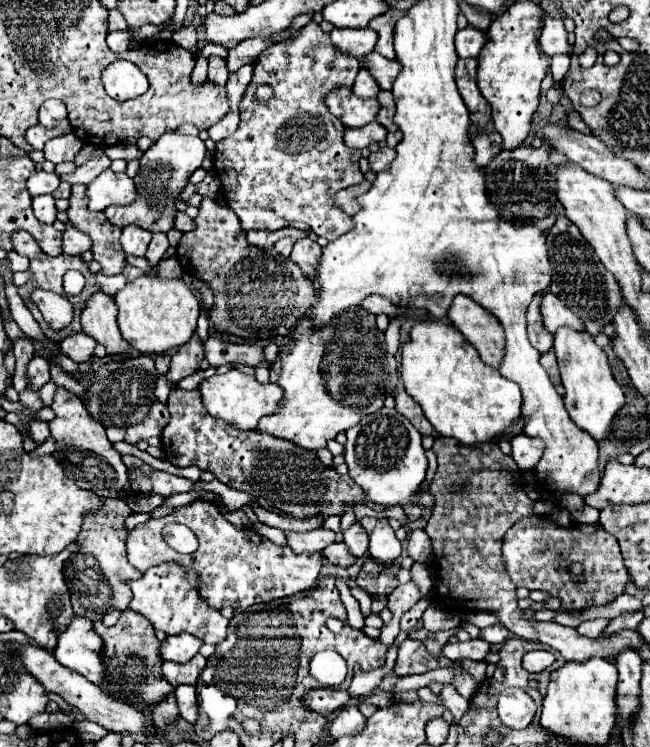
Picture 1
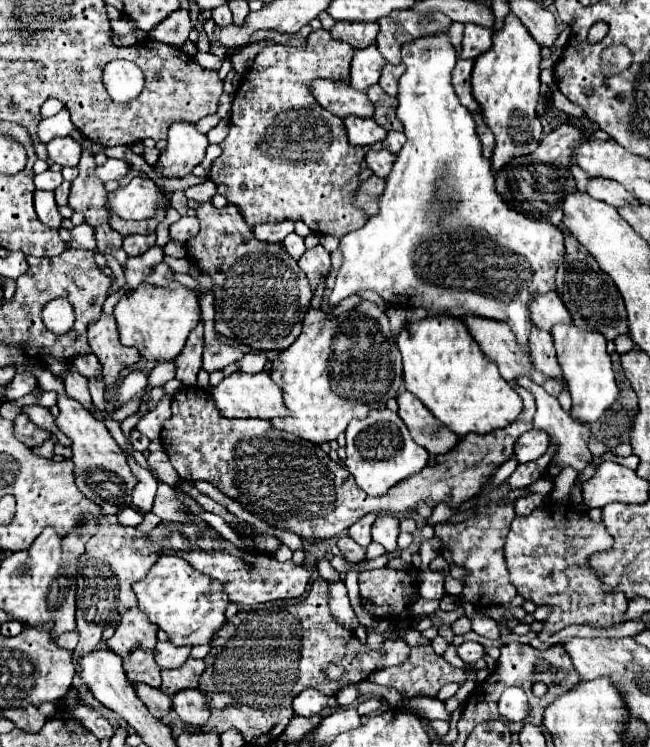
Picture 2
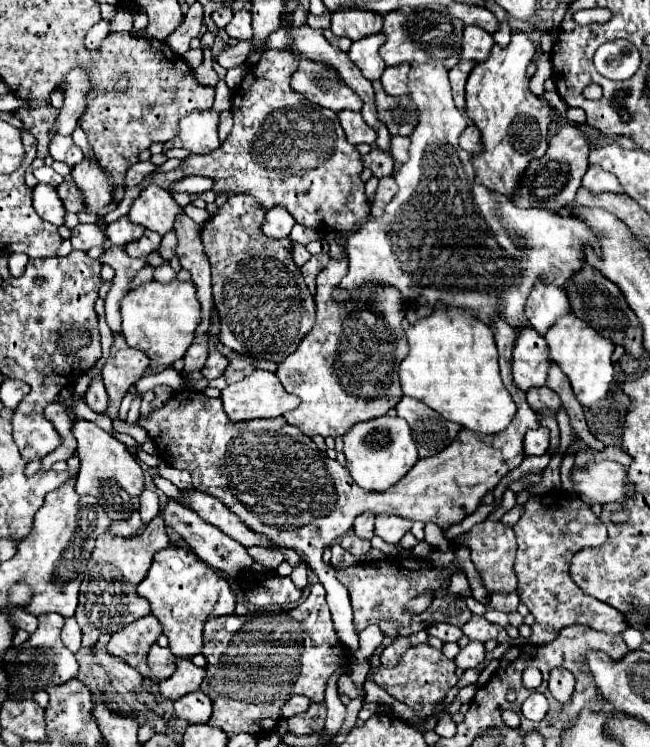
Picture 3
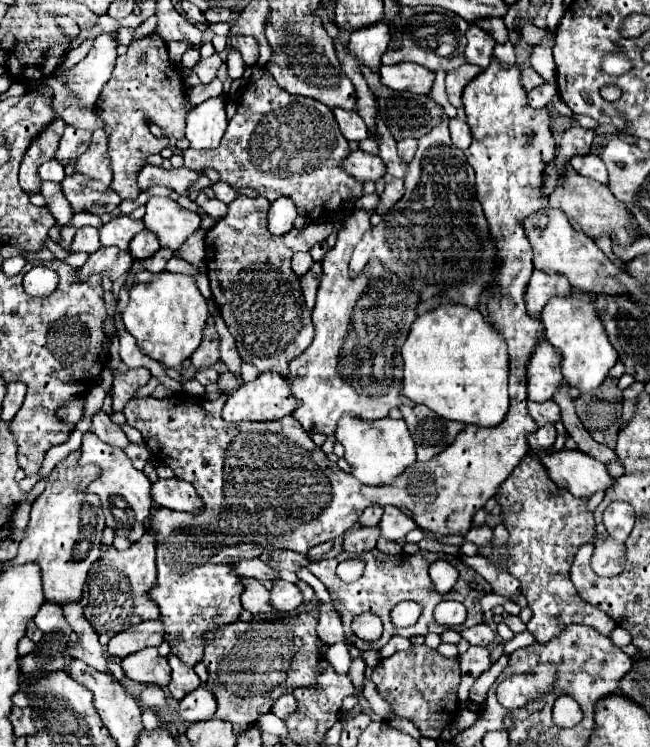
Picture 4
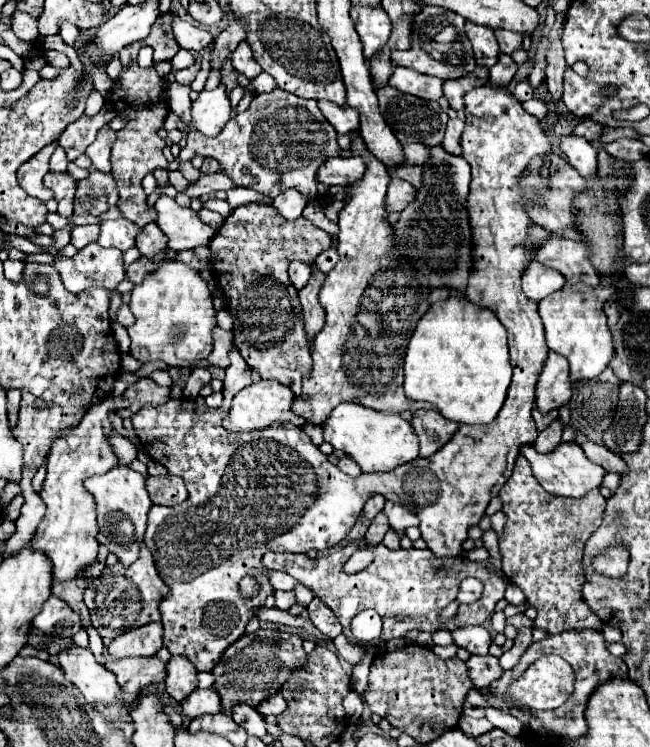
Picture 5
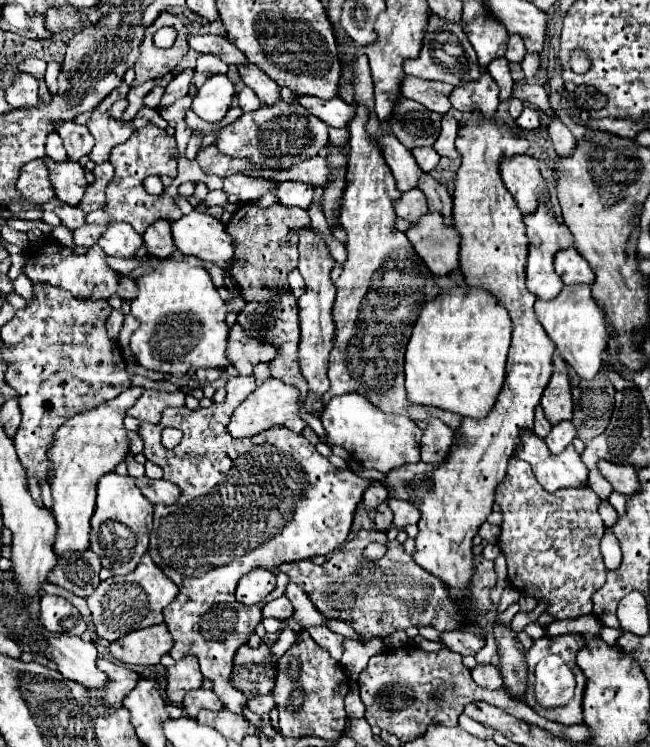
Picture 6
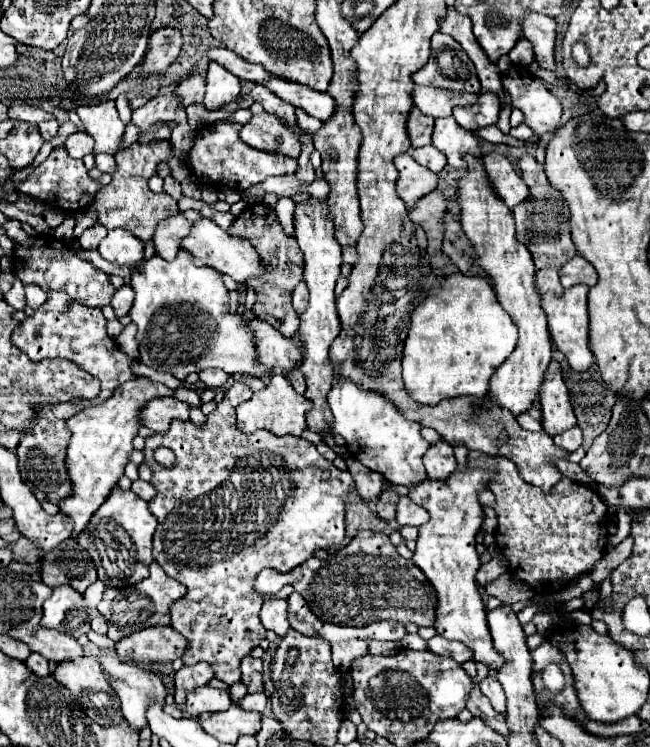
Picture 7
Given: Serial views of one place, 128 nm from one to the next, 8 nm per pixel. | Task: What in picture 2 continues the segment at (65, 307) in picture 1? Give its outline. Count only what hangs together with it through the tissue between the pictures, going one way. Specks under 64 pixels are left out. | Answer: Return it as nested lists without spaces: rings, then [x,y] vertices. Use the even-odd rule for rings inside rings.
[[[52,300],[48,302],[48,306],[44,306],[42,320],[50,332],[64,334],[72,328],[72,320],[74,320],[72,306],[66,300]]]

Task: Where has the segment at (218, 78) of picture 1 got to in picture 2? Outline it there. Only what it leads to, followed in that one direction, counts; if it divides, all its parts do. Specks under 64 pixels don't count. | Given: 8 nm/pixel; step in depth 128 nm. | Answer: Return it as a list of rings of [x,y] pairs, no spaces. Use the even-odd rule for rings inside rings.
[[[196,52],[194,54],[194,60],[202,66],[202,68],[206,68],[206,70],[218,70],[220,68],[220,58],[218,56],[214,56],[214,54],[210,54],[210,52]]]

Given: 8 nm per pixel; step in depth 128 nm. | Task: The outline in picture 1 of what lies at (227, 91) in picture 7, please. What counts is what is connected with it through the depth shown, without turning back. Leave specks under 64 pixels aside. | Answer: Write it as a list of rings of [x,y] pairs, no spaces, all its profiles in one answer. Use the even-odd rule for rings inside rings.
[[[166,132],[156,140],[156,144],[144,152],[140,158],[140,170],[134,178],[138,198],[124,208],[106,208],[104,214],[110,220],[110,224],[124,228],[130,224],[136,224],[148,232],[168,232],[174,226],[176,216],[176,202],[180,200],[182,188],[188,184],[188,178],[194,170],[202,166],[206,154],[206,146],[198,136],[186,136],[180,132]]]

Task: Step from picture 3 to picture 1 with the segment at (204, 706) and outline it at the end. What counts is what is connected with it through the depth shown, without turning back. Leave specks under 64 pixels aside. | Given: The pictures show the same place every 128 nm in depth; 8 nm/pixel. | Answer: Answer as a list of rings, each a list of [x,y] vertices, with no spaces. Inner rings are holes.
[[[178,686],[174,690],[176,694],[176,702],[178,702],[178,710],[180,716],[194,724],[198,720],[198,702],[196,702],[196,688],[194,686]]]

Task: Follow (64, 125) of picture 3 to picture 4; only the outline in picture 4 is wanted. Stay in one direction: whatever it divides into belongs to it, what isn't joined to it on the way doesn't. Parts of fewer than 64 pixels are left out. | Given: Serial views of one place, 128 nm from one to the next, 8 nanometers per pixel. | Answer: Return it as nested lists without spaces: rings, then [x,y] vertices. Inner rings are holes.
[[[100,34],[94,40],[94,46],[90,48],[88,56],[76,64],[74,68],[66,70],[64,74],[70,74],[68,84],[72,88],[72,94],[80,98],[86,108],[92,108],[98,100],[98,94],[102,86],[108,82],[114,62],[116,62],[116,48],[118,48],[118,34]]]

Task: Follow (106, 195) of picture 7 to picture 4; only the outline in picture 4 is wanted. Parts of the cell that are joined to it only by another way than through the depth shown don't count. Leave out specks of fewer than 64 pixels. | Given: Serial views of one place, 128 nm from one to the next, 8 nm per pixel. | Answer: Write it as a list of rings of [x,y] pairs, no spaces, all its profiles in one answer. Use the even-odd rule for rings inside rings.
[[[154,32],[150,36],[144,38],[136,38],[130,46],[128,52],[124,56],[118,56],[112,78],[106,82],[106,86],[100,92],[100,100],[96,102],[96,112],[98,116],[106,122],[106,130],[110,134],[110,144],[108,144],[108,154],[110,154],[110,162],[112,162],[112,172],[114,172],[114,180],[112,180],[112,188],[120,194],[122,200],[136,200],[140,194],[140,188],[136,184],[138,172],[146,166],[146,158],[150,154],[158,154],[168,146],[168,138],[182,138],[184,136],[184,120],[188,114],[188,96],[184,90],[184,82],[182,76],[178,74],[178,66],[170,64],[168,60],[168,44]],[[146,54],[144,62],[138,62],[138,56]],[[156,124],[160,128],[164,128],[168,132],[166,138],[156,138],[150,132],[150,126]]]

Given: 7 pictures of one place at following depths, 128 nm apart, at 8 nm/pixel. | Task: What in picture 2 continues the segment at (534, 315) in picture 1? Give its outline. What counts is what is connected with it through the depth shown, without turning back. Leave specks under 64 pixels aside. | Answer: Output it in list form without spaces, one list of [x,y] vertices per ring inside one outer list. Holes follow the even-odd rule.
[[[532,328],[530,334],[530,354],[532,354],[532,364],[536,370],[540,370],[546,378],[556,378],[562,382],[566,388],[566,382],[562,378],[562,368],[556,360],[556,350],[552,336],[548,332],[540,332],[538,328]]]

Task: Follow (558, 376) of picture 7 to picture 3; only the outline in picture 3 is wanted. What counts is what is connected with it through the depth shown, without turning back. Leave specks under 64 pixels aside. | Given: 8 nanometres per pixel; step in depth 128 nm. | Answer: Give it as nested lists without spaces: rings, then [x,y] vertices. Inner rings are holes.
[[[522,328],[522,332],[518,332],[512,358],[514,384],[524,392],[544,386],[550,362],[546,340],[534,328]]]

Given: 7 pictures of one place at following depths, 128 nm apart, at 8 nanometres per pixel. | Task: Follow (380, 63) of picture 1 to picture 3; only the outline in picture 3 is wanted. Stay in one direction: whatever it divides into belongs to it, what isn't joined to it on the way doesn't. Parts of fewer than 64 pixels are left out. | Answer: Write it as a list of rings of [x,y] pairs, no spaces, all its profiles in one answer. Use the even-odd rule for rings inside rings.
[[[396,64],[384,70],[382,74],[382,86],[390,96],[400,96],[400,94],[408,94],[408,70],[410,64]]]

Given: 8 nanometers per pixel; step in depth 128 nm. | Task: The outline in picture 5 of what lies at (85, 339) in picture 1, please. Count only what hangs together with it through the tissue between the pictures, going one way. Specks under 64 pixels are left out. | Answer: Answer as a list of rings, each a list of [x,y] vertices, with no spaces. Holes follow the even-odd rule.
[[[114,432],[114,434],[110,436],[110,444],[112,444],[112,450],[114,450],[114,454],[118,456],[120,464],[130,466],[132,460],[136,458],[136,448],[134,448],[134,444],[132,444],[130,440],[126,440],[124,436],[120,436],[118,432]]]

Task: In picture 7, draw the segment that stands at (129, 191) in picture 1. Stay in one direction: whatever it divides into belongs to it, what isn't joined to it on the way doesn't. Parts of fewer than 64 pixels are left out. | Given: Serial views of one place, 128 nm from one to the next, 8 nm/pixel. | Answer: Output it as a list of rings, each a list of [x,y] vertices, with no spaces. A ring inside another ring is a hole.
[[[202,218],[202,220],[198,220],[194,224],[192,236],[186,236],[182,240],[182,250],[188,250],[192,254],[196,266],[214,268],[214,270],[218,270],[222,274],[228,274],[238,284],[246,284],[246,280],[258,278],[258,276],[264,274],[264,262],[262,262],[260,254],[256,252],[256,248],[244,238],[230,236],[220,226],[216,226],[210,218]]]

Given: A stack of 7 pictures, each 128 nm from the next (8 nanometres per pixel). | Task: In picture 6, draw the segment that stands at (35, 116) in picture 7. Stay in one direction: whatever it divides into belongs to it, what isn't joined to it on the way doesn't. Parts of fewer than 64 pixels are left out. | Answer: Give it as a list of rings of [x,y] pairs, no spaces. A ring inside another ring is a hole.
[[[18,74],[16,82],[6,90],[6,100],[12,108],[32,108],[38,104],[38,80],[32,74]],[[58,122],[56,130],[64,140],[64,148],[66,148],[70,160],[78,162],[82,156],[90,154],[92,146],[94,146],[94,138],[86,126],[80,126],[76,122]]]

